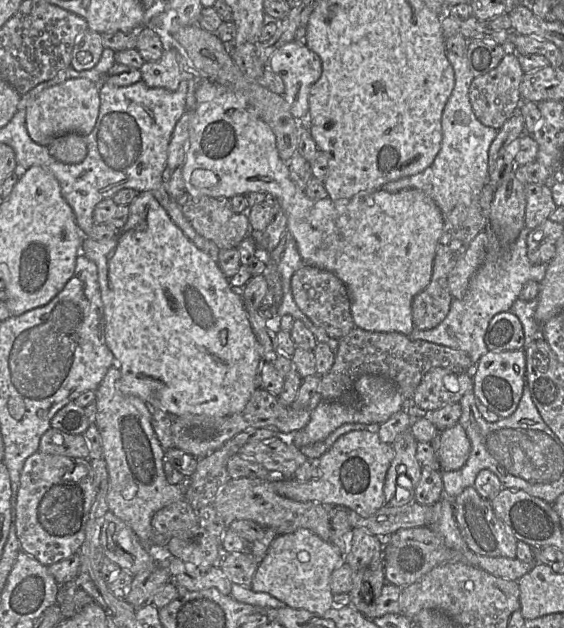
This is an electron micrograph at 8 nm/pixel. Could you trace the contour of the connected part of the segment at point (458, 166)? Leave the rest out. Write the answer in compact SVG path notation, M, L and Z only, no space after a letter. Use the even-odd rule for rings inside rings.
M447 51L447 58L454 70L455 85L442 113L441 124L443 138L440 151L433 163L423 172L389 182L383 186L385 191L391 193L396 193L404 189L418 189L423 191L440 208L444 215L444 222L445 216L459 203L469 205L473 200L478 200L484 185L489 183L489 149L498 133L497 129L482 124L472 109L469 99L469 89L474 76L469 68L467 57Z

